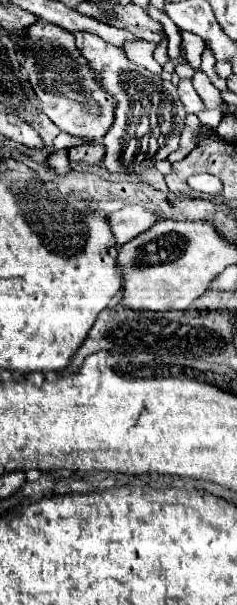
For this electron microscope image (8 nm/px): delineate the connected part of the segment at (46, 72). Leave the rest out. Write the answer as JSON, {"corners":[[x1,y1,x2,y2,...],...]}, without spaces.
{"corners":[[42,22,34,24,26,36,26,44,18,44,24,48,24,68,30,74,30,84,42,102,44,114,62,130,68,134,78,134,78,138,86,142,100,142,102,136,108,132,112,120,114,120,114,100,102,92,98,86,98,76,94,76,84,60,84,56,78,52,74,44,74,36,66,32,64,28,58,28,54,24]]}

